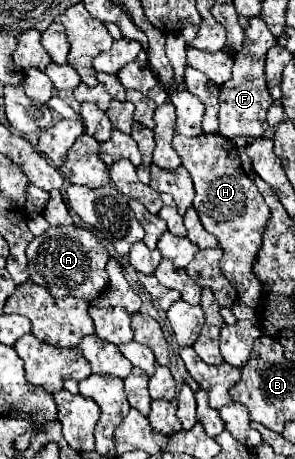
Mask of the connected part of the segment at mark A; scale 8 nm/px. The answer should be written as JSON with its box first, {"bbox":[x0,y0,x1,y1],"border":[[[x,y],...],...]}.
{"bbox":[26,226,110,302],"border":[[[78,226],[48,228],[44,234],[34,236],[34,240],[28,244],[26,256],[30,280],[44,286],[56,298],[74,296],[92,302],[108,284],[108,274],[104,268],[110,256],[90,230]]]}

